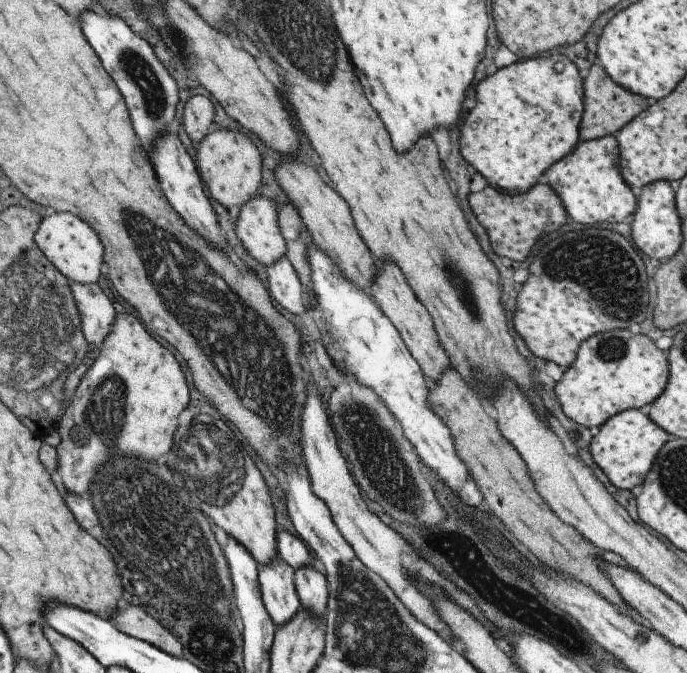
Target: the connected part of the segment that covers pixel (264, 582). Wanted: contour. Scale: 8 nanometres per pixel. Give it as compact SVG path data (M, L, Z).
M278 554L270 564L259 567L258 584L264 606L277 627L288 624L301 608L294 576L295 569Z

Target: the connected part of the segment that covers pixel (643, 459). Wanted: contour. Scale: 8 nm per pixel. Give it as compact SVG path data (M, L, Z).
M645 409L625 410L609 418L606 424L600 427L600 432L592 438L590 452L594 456L594 462L604 470L604 474L616 488L630 490L642 484L642 480L646 480L646 474L654 464L654 458L668 442L669 435L666 430L652 422Z

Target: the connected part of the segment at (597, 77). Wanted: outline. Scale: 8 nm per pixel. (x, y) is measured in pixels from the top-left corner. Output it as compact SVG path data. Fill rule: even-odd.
M593 63L589 68L588 76L583 80L584 84L584 112L580 123L580 143L590 139L599 139L614 135L625 124L634 120L643 110L646 110L651 100L640 94L622 88L614 82L602 65Z

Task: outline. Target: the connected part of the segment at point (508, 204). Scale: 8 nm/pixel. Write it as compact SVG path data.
M545 181L536 184L522 194L504 193L486 185L479 192L471 192L469 202L474 214L478 216L478 222L486 228L490 236L492 250L498 256L506 256L516 262L522 262L528 256L530 248L536 244L540 236L552 234L560 226L566 224L568 217L560 196Z

